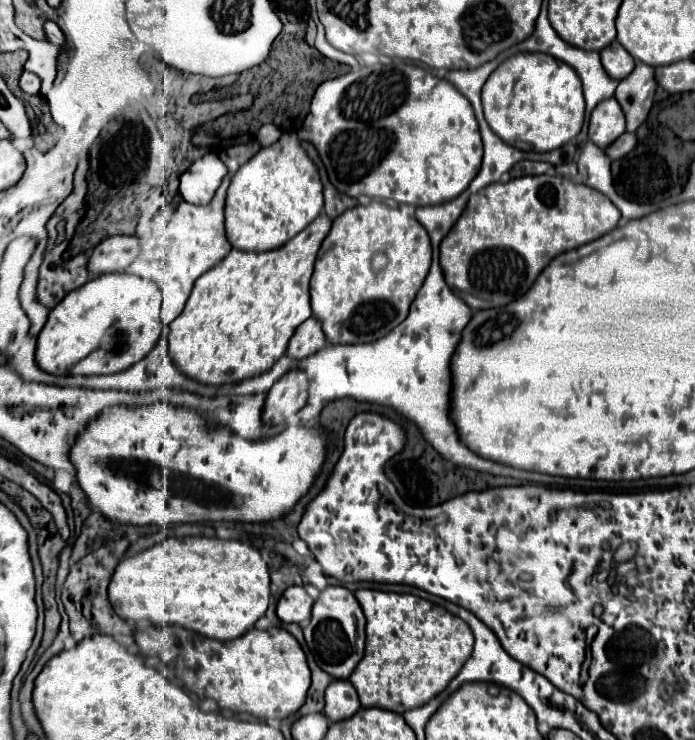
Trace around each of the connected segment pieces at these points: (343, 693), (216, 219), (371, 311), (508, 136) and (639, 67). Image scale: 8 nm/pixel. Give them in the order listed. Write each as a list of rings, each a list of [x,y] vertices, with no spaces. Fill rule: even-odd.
[[[334,680],[326,688],[326,708],[324,714],[330,722],[340,722],[354,716],[360,708],[358,694],[348,680]]]
[[[230,176],[224,178],[214,200],[206,206],[192,206],[188,202],[182,202],[176,208],[176,214],[172,216],[170,224],[164,226],[164,230],[158,230],[158,226],[154,226],[152,236],[142,240],[140,260],[136,260],[130,266],[132,274],[152,278],[160,286],[162,298],[164,298],[164,304],[162,304],[164,326],[168,326],[176,316],[180,316],[190,296],[190,290],[194,286],[194,280],[206,270],[210,270],[214,264],[218,264],[220,258],[224,258],[232,250],[226,238],[226,230],[224,230],[224,198],[226,198],[228,184],[230,184]],[[154,242],[164,242],[162,254],[154,252]]]
[[[372,200],[368,206],[354,206],[340,214],[330,230],[330,236],[322,242],[322,248],[316,258],[310,296],[314,318],[322,322],[322,330],[332,344],[358,344],[374,342],[386,336],[408,316],[408,308],[416,298],[418,290],[424,284],[424,278],[432,264],[432,246],[430,236],[424,226],[410,214],[404,214],[398,206],[388,206],[380,200]],[[374,252],[386,252],[388,266],[382,272],[370,268],[370,258]]]
[[[524,52],[502,62],[482,88],[484,116],[510,146],[524,152],[550,152],[576,138],[584,124],[584,96],[576,72],[542,52]]]
[[[636,62],[632,74],[620,80],[616,88],[616,100],[624,110],[628,132],[636,132],[640,124],[646,120],[654,104],[656,88],[658,84],[654,78],[654,68],[644,62]]]

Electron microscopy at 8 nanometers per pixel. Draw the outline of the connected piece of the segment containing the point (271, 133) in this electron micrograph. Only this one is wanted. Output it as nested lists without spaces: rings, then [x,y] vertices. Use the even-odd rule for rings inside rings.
[[[266,124],[266,126],[262,126],[262,128],[258,130],[256,138],[258,138],[260,146],[270,146],[272,142],[276,142],[276,140],[280,138],[280,130],[278,130],[274,124]]]

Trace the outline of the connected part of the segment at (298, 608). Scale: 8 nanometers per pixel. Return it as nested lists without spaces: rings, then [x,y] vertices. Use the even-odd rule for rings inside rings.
[[[290,586],[284,590],[282,598],[278,600],[276,614],[282,622],[294,622],[294,624],[308,624],[310,612],[312,612],[312,596],[304,590],[304,586]]]

